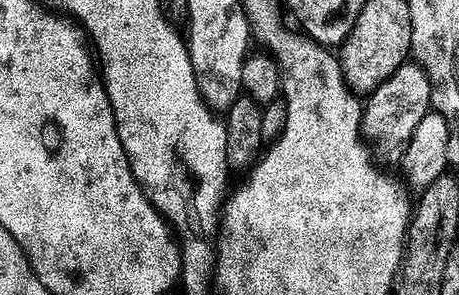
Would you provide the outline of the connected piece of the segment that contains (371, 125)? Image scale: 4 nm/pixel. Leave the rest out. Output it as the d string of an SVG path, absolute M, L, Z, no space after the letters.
M414 62L402 64L388 80L370 93L363 109L361 136L368 145L376 144L379 148L402 149L410 140L413 130L417 130L417 122L425 118L431 108L431 83L422 68Z

